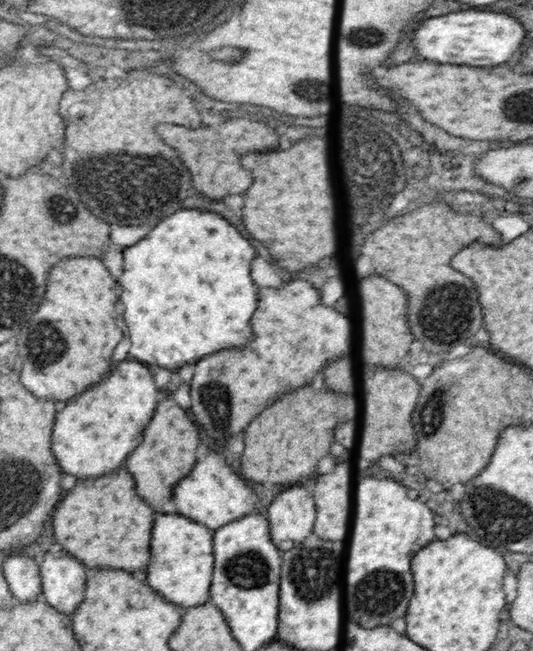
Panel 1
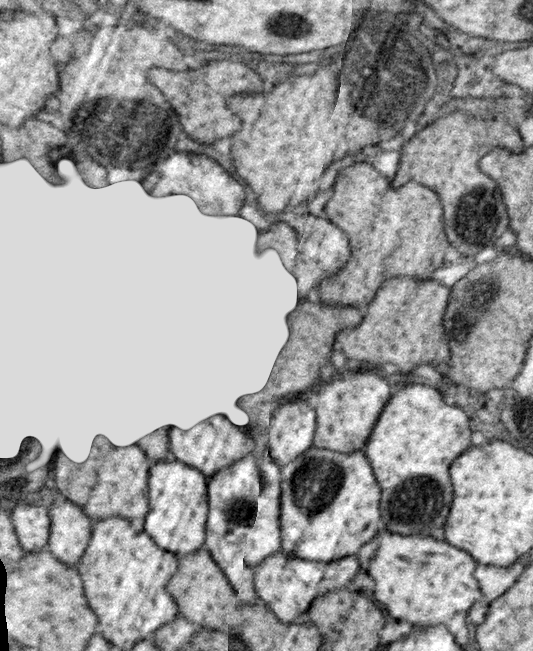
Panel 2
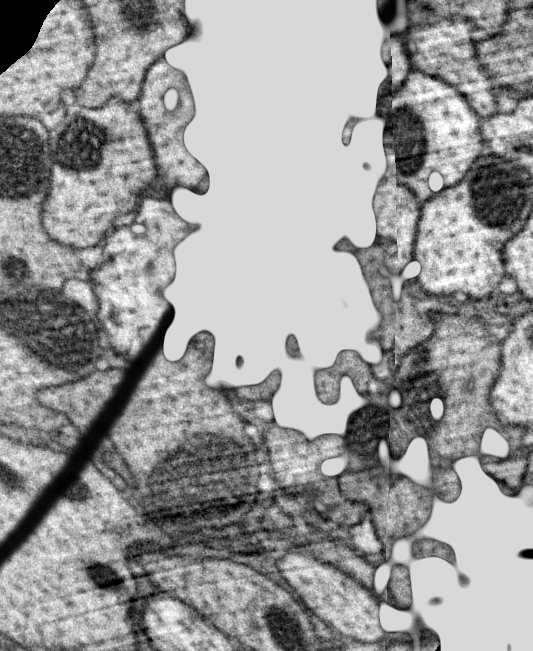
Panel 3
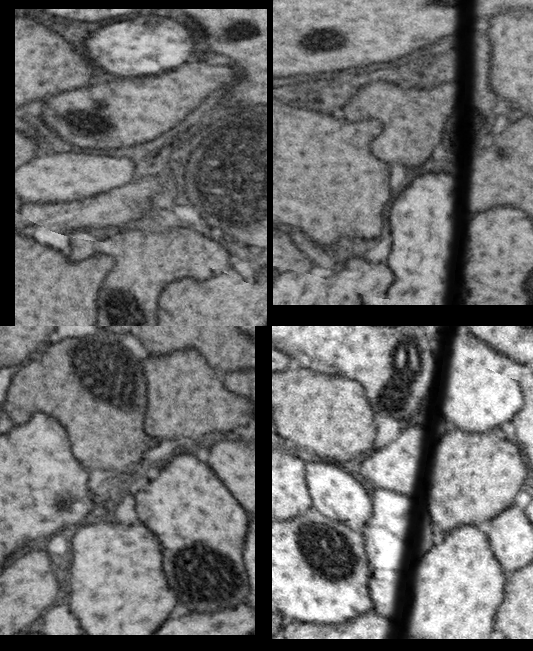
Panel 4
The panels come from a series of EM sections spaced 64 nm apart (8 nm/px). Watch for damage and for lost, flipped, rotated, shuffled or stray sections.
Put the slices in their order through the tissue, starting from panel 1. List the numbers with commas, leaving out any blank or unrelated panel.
1, 2, 3, 4

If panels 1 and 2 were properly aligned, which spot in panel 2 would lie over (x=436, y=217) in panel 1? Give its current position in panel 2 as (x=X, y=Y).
(x=465, y=118)

